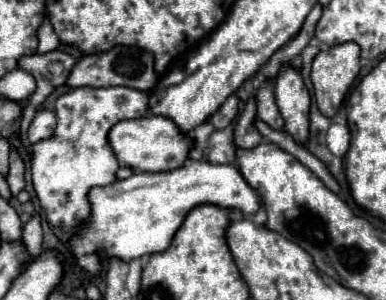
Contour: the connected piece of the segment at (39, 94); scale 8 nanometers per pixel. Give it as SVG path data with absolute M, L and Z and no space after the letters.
M50 51L50 53L34 53L34 55L24 55L18 59L18 67L24 69L26 73L34 75L34 79L38 81L38 89L36 89L36 105L34 107L26 107L24 113L26 115L34 115L36 107L60 85L66 83L72 67L76 65L76 59L64 53L64 51Z

